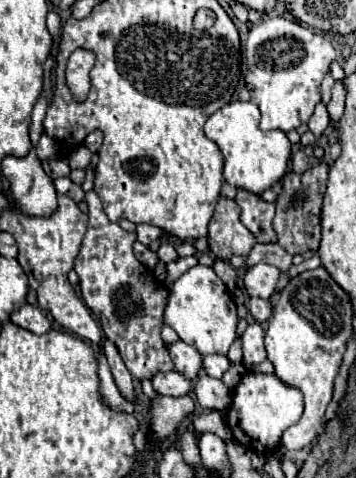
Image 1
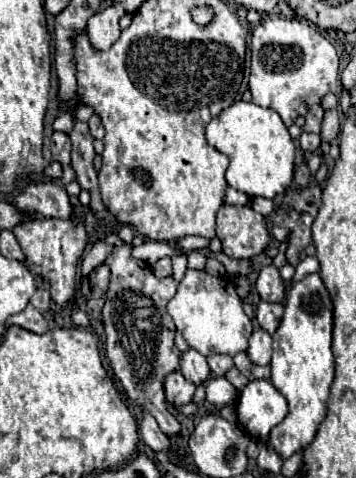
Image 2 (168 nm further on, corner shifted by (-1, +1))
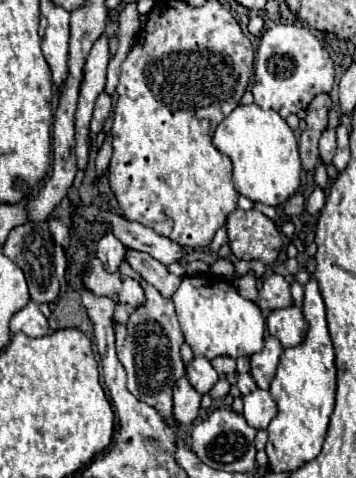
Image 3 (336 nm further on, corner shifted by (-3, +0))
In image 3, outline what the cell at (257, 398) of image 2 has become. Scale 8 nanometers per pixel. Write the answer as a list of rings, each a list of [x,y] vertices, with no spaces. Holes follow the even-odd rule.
[[[255,389],[243,397],[243,417],[253,429],[267,429],[269,421],[277,415],[277,403],[265,389]]]

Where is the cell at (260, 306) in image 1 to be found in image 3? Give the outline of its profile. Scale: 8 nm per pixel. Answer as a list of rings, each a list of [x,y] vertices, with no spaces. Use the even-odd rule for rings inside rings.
[[[289,305],[285,309],[271,311],[267,317],[267,329],[273,337],[277,337],[283,343],[283,347],[293,347],[301,343],[301,331],[305,331],[301,307]]]

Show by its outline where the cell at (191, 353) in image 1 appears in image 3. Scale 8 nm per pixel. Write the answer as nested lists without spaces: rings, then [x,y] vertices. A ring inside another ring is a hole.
[[[193,357],[193,361],[187,365],[187,379],[199,393],[205,395],[217,383],[219,377],[209,359]]]

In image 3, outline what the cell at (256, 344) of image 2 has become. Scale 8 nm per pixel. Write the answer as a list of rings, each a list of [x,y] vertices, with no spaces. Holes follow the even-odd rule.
[[[267,335],[263,349],[259,353],[251,355],[251,375],[261,389],[269,389],[269,383],[275,375],[281,351],[283,351],[283,347],[281,347],[279,339]]]

